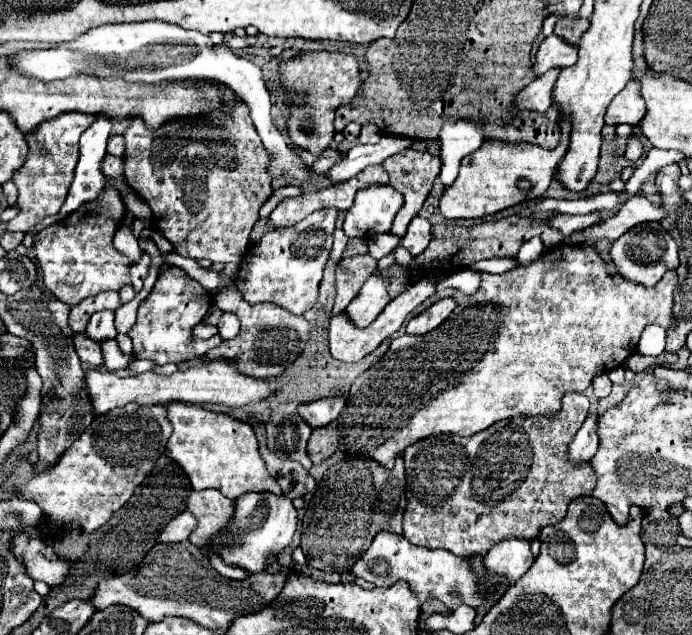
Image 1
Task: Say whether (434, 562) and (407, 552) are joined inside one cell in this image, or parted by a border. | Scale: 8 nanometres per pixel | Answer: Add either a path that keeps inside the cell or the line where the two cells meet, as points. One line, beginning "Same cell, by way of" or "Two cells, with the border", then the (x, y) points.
Same cell, by way of (427, 571)

